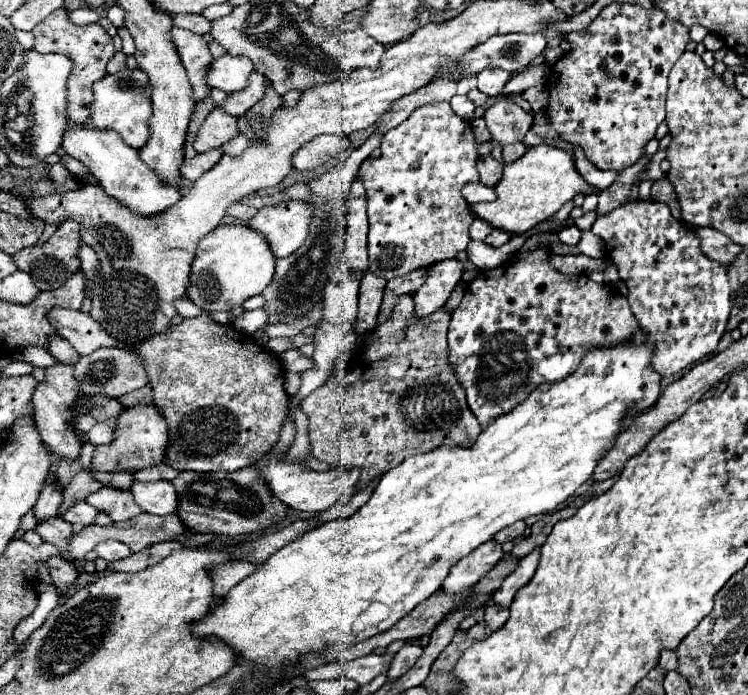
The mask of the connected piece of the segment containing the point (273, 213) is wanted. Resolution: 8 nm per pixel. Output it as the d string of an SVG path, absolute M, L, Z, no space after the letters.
M282 201L274 207L262 207L248 223L268 241L276 257L292 255L308 237L310 211L302 201Z

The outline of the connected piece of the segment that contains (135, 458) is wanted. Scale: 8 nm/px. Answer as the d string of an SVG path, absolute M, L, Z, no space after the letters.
M138 403L134 407L124 409L116 419L114 429L114 441L108 445L98 445L92 455L92 467L96 471L108 471L108 473L136 473L146 467L154 467L166 459L166 447L168 447L168 423L164 415L152 405L152 403Z

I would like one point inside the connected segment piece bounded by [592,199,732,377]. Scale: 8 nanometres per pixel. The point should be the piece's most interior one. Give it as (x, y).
(682, 299)

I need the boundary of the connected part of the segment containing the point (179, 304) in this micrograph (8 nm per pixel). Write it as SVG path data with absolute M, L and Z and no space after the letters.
M188 297L178 299L178 301L174 303L174 307L176 307L176 311L178 311L180 317L196 317L198 313L202 313L202 311L200 311Z

